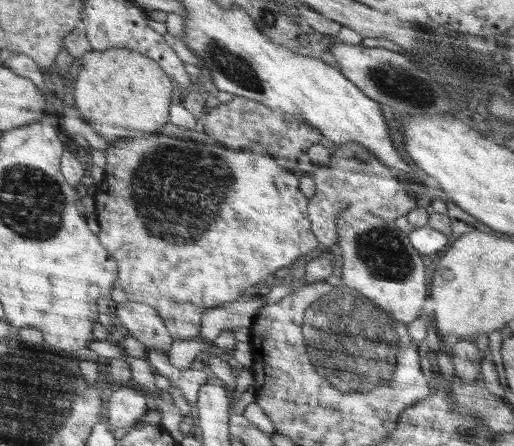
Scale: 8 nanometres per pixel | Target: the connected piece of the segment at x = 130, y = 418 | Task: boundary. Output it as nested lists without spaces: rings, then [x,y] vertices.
[[[133,383],[117,386],[114,389],[108,402],[108,427],[110,429],[131,428],[148,413],[146,396],[141,391]]]

